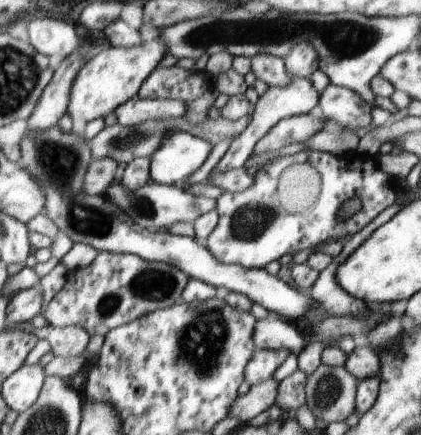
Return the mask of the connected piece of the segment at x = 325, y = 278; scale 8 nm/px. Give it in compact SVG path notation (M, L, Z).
M342 247L341 251L331 258L329 265L320 271L319 278L316 280L316 283L313 283L308 292L309 297L325 310L324 314L331 315L331 317L345 317L347 315L363 317L363 315L369 315L370 313L367 307L364 306L364 301L351 297L335 281L337 267L351 253L353 251L347 251L345 247Z

